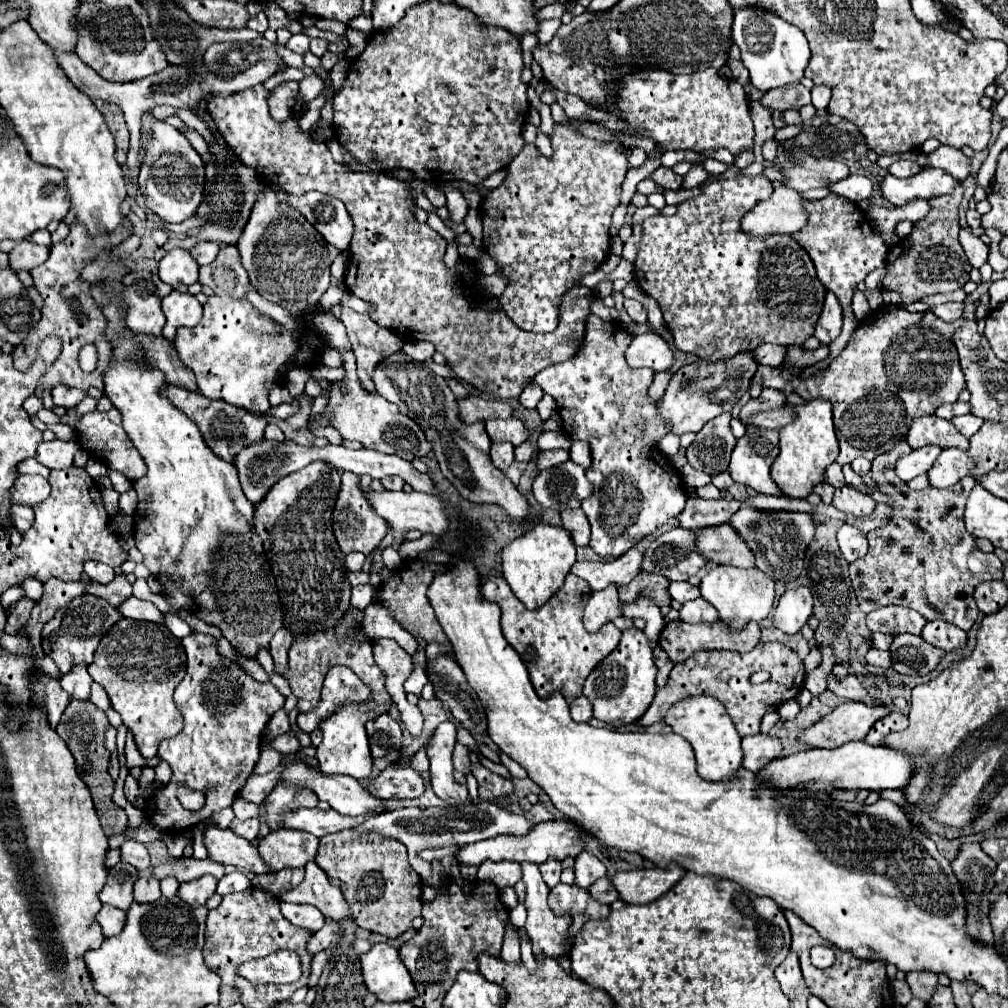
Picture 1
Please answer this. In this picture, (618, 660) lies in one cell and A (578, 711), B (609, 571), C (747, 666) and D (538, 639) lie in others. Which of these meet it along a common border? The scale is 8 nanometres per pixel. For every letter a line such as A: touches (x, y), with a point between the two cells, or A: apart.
A: touches (590, 703)
B: apart
C: touches (649, 705)
D: touches (600, 662)

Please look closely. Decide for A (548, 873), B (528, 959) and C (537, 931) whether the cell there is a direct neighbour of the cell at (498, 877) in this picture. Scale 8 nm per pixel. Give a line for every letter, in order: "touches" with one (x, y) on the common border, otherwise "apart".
A: apart
B: apart
C: touches (520, 872)

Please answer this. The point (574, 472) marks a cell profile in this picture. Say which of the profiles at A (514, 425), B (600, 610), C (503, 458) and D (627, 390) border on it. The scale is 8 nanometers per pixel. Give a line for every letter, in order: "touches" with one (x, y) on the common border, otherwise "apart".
A: apart
B: apart
C: apart
D: touches (591, 486)

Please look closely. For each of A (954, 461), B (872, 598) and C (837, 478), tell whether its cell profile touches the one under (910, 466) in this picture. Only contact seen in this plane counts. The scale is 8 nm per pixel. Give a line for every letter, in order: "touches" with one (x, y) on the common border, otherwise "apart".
A: touches (935, 461)
B: touches (894, 467)
C: apart

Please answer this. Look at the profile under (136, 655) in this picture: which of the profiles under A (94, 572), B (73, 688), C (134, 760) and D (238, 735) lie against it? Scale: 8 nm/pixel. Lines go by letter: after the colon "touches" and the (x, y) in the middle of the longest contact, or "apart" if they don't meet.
A: apart
B: touches (89, 674)
C: touches (136, 746)
D: touches (174, 700)

